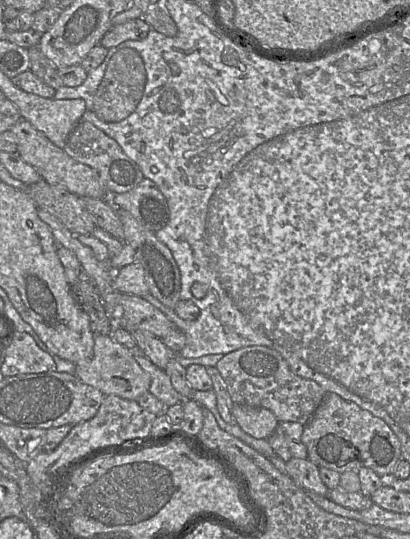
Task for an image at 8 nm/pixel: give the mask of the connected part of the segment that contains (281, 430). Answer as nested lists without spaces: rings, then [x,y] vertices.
[[[279,422],[267,439],[276,455],[287,462],[293,458],[307,459],[307,448],[302,442],[304,426],[295,422]]]

